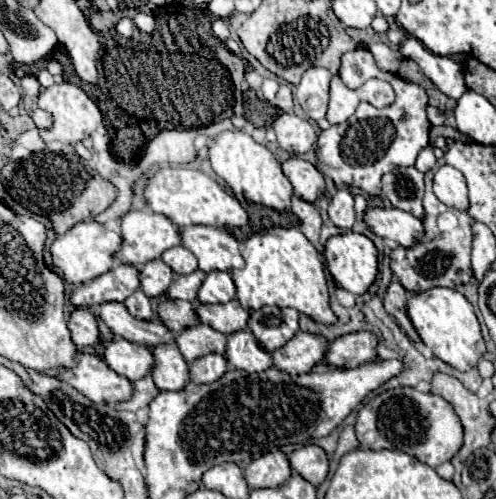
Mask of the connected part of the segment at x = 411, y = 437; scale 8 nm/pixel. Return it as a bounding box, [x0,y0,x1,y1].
[355,388,463,482]

